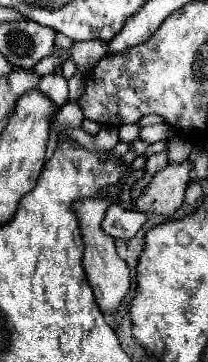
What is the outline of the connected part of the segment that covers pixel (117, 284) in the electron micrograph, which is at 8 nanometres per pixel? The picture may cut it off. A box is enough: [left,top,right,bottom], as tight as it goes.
[74,199,130,317]

